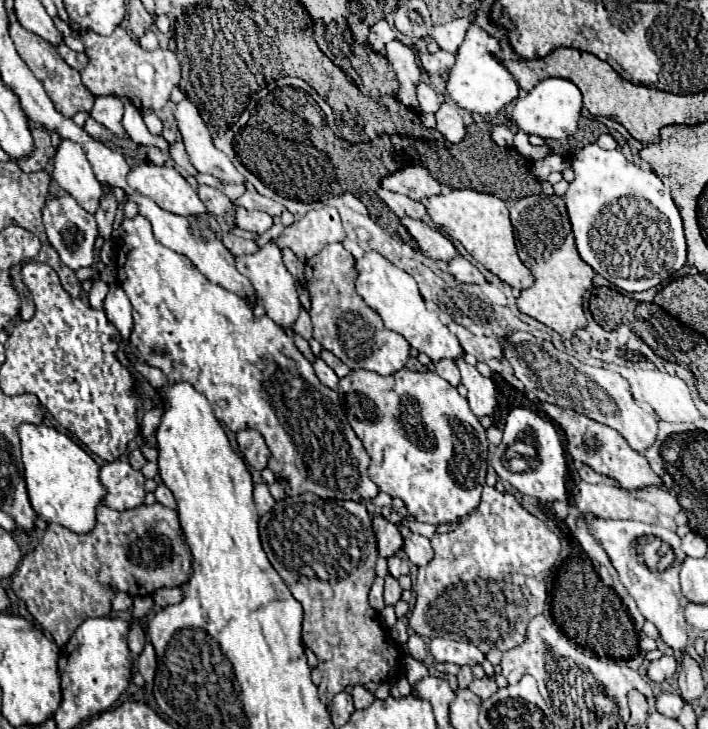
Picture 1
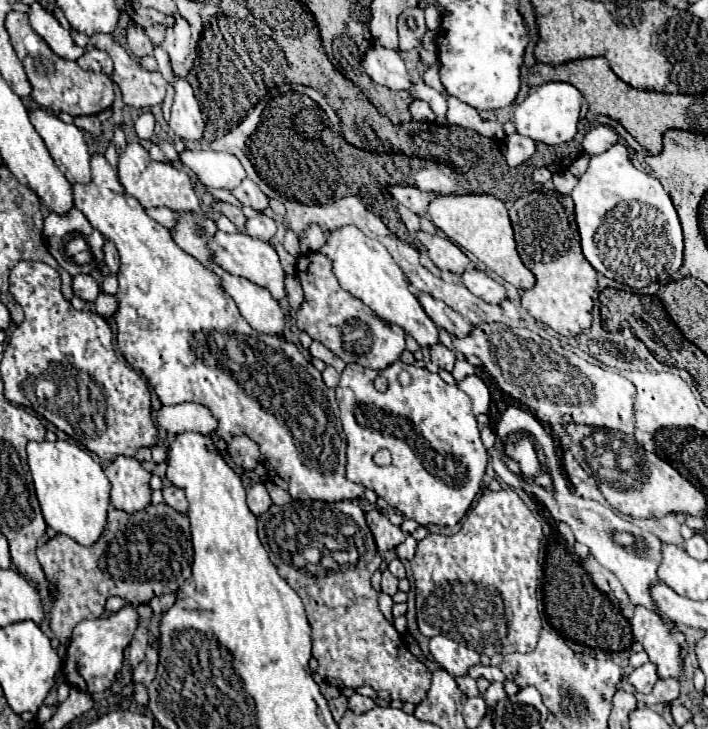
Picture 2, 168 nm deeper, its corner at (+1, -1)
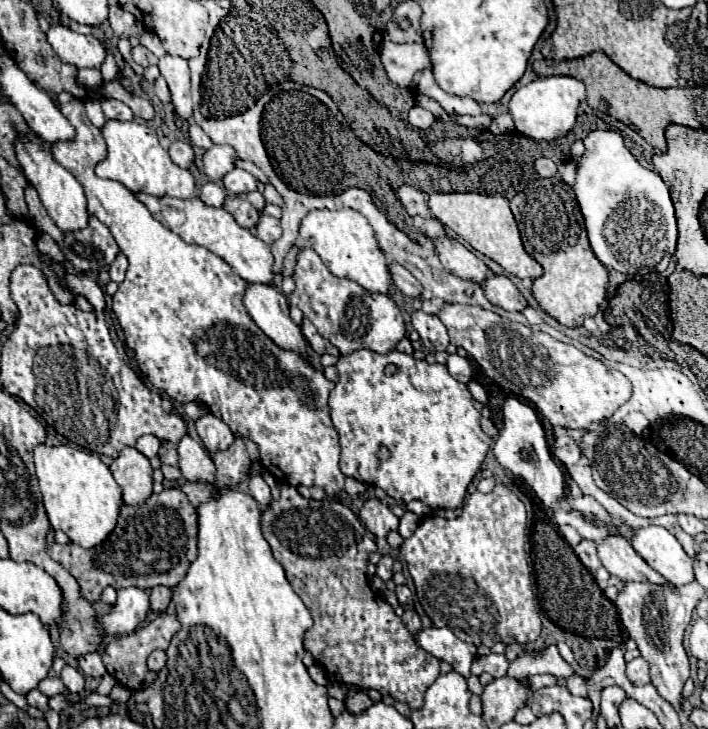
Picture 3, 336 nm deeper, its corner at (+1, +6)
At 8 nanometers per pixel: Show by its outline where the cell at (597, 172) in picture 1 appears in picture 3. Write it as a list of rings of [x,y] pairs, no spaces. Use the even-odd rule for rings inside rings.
[[[597,129],[587,135],[585,153],[577,163],[577,181],[573,185],[579,209],[585,217],[589,245],[595,257],[609,269],[615,269],[625,275],[635,275],[639,271],[665,271],[669,261],[675,255],[677,247],[677,219],[673,201],[667,185],[653,169],[645,169],[623,145],[623,137],[619,131]]]

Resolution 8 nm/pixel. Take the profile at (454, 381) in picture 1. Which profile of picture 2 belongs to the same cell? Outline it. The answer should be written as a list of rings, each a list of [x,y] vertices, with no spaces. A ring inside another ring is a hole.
[[[437,342],[437,344],[429,346],[429,354],[433,356],[433,362],[439,368],[445,368],[447,372],[453,370],[453,364],[455,364],[455,352],[453,350],[449,350],[447,346],[443,346],[443,344]]]

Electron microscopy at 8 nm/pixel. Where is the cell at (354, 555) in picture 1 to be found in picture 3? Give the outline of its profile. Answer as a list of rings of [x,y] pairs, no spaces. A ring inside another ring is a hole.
[[[283,485],[281,497],[261,513],[261,531],[271,545],[273,557],[283,565],[285,575],[313,615],[313,627],[305,633],[305,649],[313,655],[315,663],[325,671],[331,683],[359,685],[363,689],[377,689],[381,695],[391,695],[395,701],[407,703],[411,709],[421,707],[425,691],[439,677],[439,659],[429,655],[409,635],[403,621],[395,615],[393,607],[375,595],[367,581],[369,555],[377,551],[375,541],[369,537],[359,517],[335,499],[305,499],[295,487]]]

